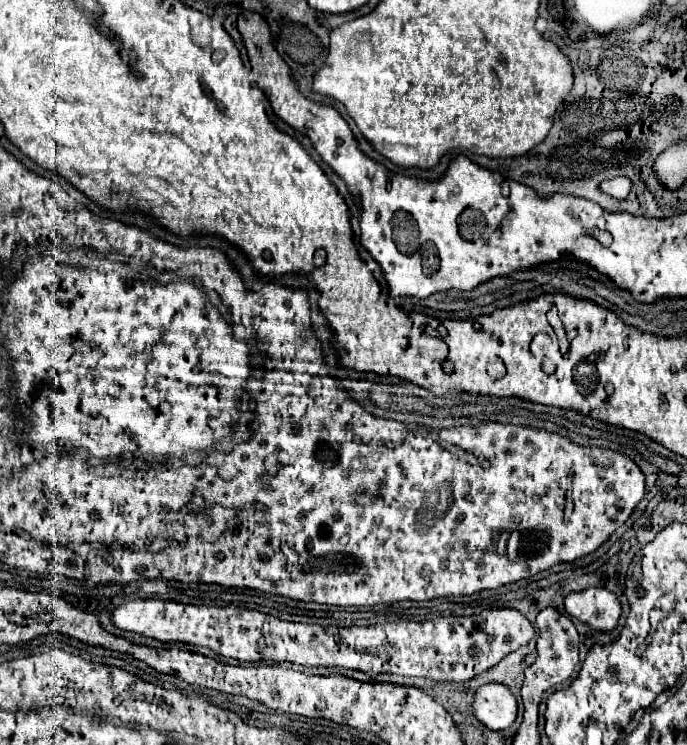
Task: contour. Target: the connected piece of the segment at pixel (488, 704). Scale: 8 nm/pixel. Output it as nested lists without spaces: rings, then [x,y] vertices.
[[[485,683],[475,695],[473,711],[489,729],[509,729],[517,719],[517,699],[505,685]]]

